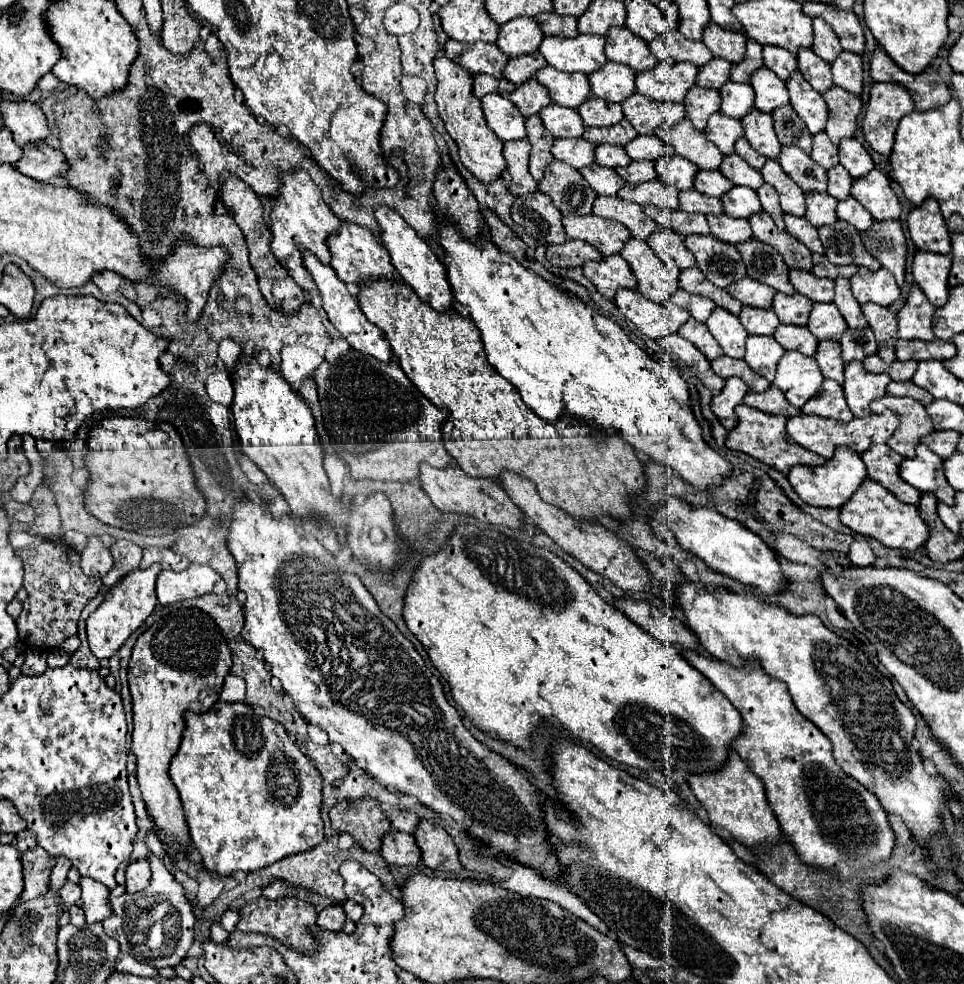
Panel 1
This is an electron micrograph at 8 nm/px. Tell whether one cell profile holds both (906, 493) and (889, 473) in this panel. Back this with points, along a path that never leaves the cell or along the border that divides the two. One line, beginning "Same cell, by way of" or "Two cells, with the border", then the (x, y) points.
Same cell, by way of (897, 489)

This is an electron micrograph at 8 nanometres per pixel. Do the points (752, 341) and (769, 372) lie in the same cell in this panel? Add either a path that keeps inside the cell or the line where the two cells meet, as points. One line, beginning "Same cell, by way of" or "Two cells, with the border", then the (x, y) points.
Same cell, by way of (765, 359), (771, 368)

